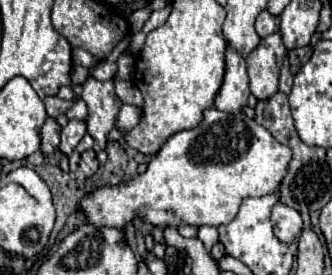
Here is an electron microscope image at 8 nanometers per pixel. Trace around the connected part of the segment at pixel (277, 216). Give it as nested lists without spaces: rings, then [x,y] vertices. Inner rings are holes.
[[[278,201],[272,209],[272,225],[274,225],[274,233],[280,241],[292,243],[302,231],[302,217],[296,209]]]

